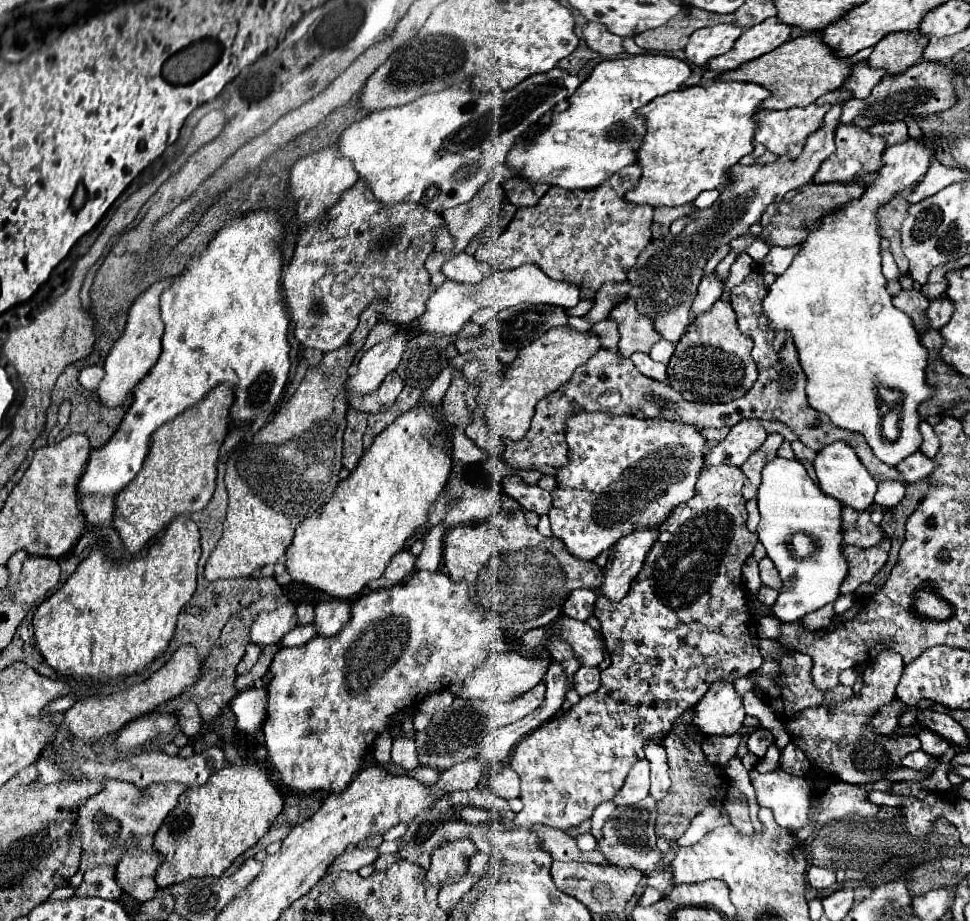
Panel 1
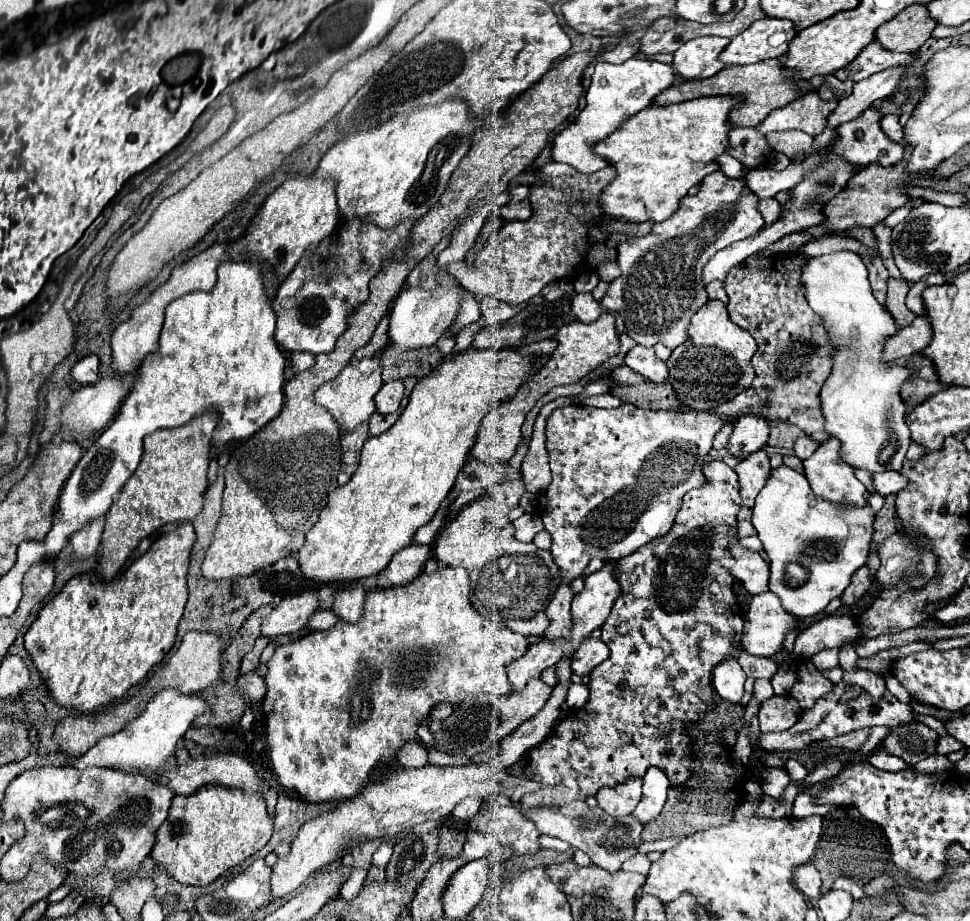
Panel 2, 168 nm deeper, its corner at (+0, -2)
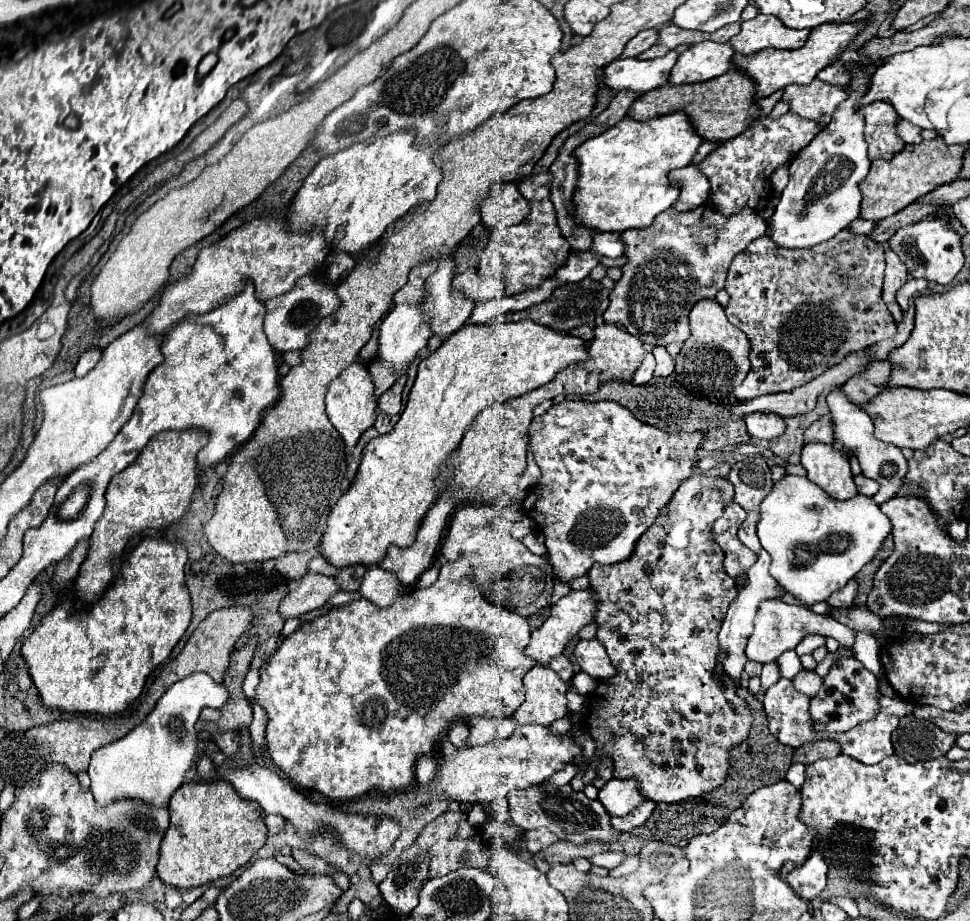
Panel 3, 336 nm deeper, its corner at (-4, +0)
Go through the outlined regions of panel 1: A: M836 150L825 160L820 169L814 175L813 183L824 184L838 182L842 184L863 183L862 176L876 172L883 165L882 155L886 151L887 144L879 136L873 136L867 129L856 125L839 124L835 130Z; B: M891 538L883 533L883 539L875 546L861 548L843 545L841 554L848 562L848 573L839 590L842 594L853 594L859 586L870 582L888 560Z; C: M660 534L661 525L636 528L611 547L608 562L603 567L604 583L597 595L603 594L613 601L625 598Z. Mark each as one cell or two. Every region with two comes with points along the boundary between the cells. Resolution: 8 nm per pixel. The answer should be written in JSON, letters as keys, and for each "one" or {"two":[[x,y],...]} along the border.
{"A":"one","B":"one","C":"one"}

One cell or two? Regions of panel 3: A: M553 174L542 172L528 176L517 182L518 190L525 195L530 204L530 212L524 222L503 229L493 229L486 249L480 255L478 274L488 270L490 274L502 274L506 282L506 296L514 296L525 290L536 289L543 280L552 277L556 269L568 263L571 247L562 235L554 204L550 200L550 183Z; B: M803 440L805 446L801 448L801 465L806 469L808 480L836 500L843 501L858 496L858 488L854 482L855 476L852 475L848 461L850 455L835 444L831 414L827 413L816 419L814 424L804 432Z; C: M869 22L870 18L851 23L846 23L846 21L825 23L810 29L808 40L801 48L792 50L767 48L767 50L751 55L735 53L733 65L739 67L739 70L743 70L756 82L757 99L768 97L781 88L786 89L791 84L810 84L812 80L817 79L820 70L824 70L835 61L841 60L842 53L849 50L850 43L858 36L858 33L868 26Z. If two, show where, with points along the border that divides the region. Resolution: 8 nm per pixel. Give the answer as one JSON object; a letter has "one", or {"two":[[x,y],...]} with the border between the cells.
{"A":"one","B":{"two":[[805,444],[811,441],[834,444]]},"C":"one"}

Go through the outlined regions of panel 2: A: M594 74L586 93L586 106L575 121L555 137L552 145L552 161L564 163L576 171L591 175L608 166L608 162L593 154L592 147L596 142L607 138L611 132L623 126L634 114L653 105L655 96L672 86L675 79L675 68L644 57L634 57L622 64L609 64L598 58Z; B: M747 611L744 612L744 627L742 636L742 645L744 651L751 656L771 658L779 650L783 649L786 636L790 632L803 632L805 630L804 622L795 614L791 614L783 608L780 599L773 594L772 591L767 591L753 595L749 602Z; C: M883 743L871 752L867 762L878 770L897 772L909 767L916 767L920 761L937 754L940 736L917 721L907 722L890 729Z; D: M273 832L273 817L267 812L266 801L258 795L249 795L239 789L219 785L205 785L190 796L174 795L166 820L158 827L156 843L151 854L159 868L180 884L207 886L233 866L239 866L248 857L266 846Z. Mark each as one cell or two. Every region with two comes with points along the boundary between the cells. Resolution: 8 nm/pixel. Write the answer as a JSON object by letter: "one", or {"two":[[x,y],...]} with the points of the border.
{"A":"one","B":"one","C":{"two":[[883,742],[883,746],[890,753],[897,755],[908,767]]},"D":"one"}

